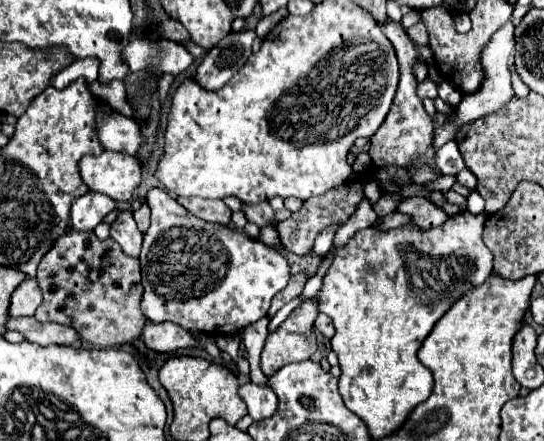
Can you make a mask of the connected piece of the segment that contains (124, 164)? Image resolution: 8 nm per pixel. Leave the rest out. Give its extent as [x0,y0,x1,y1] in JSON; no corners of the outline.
[79,150,141,202]

